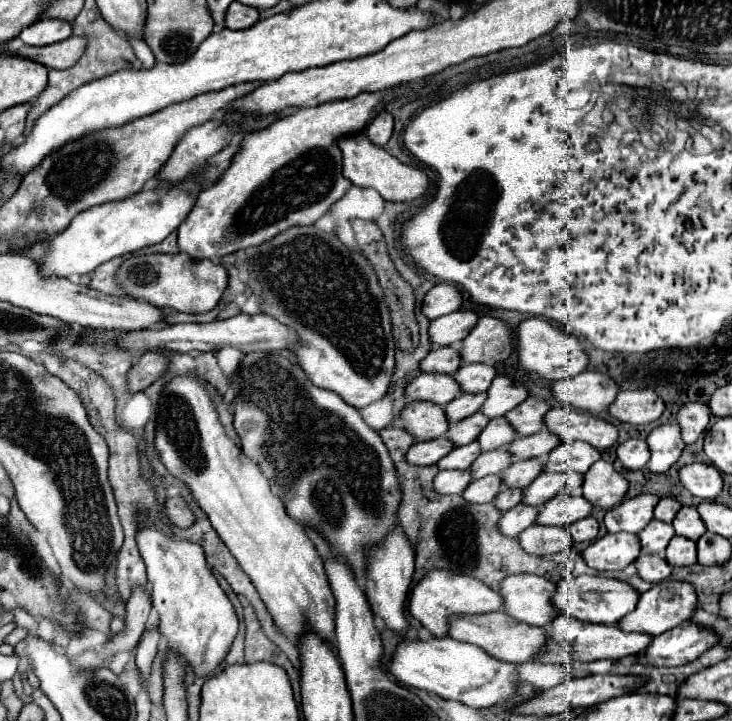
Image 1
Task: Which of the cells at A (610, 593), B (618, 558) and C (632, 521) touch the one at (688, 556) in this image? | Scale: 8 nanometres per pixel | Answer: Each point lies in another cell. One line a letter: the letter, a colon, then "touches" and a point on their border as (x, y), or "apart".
A: apart
B: apart
C: apart

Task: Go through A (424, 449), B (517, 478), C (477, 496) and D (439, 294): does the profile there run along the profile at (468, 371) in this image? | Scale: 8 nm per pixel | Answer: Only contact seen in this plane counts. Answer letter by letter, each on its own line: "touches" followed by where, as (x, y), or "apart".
A: apart
B: apart
C: apart
D: apart

